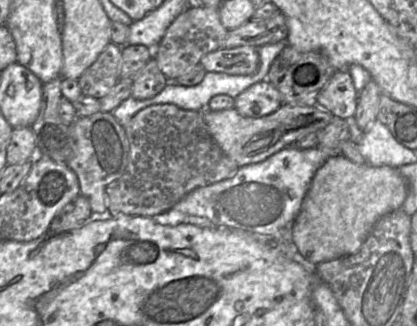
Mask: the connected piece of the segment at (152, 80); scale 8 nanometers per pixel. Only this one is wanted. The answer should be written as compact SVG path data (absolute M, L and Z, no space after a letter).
M151 58L133 77L131 96L138 100L152 98L159 94L169 82L156 60Z

